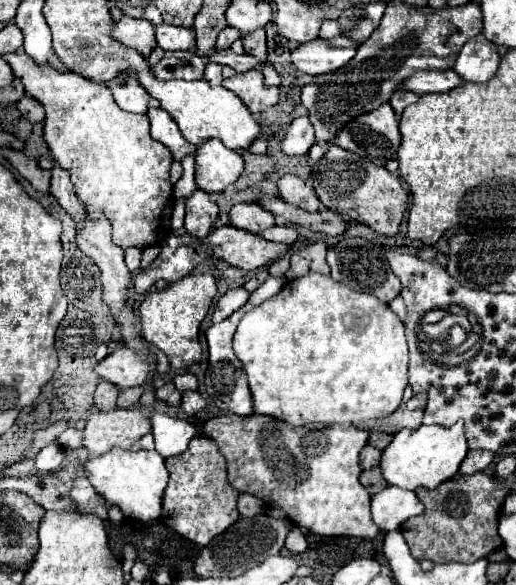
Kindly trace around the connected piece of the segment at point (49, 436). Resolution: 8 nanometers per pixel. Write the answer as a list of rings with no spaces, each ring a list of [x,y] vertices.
[[[62,420],[62,422],[52,424],[52,426],[46,428],[46,430],[34,432],[34,442],[32,442],[32,448],[30,448],[30,452],[28,452],[26,456],[28,456],[28,458],[30,458],[30,456],[36,456],[36,454],[40,452],[40,448],[44,448],[44,446],[56,442],[56,438],[58,438],[66,428],[68,428],[68,422]]]

